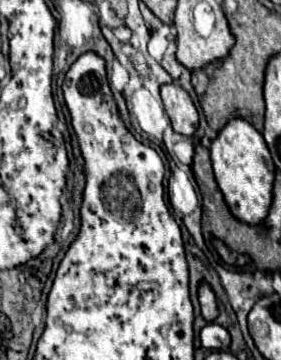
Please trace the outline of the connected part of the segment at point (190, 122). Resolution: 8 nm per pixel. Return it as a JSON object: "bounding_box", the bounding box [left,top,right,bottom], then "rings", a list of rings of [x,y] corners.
{"bounding_box":[161,82,199,136],"rings":[[[171,82],[161,86],[161,98],[165,104],[165,112],[171,118],[173,130],[191,136],[199,126],[199,114],[191,96],[179,84]]]}

